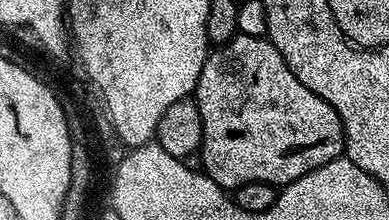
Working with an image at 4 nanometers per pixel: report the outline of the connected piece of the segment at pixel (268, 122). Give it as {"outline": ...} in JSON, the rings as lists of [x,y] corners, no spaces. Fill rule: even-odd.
{"outline":[[[238,33],[228,43],[217,46],[204,63],[194,98],[202,113],[204,141],[199,152],[204,156],[203,172],[225,189],[235,189],[250,181],[287,185],[345,154],[344,126],[338,113],[290,73],[290,65],[286,65],[282,53],[267,37],[259,39]]]}

